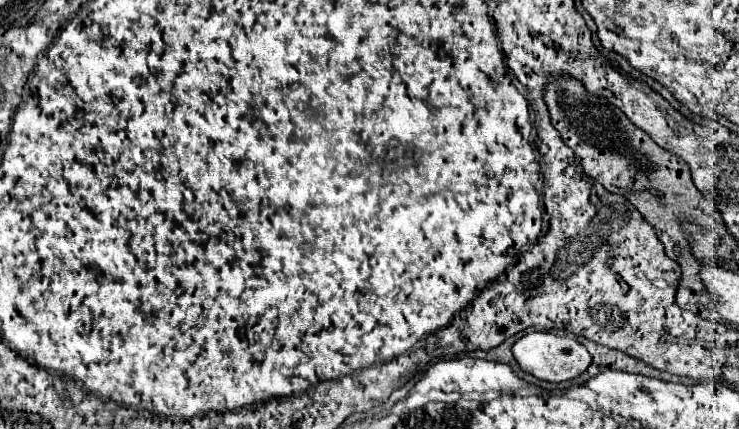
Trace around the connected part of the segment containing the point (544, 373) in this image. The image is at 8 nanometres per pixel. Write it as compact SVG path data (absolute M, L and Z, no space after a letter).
M526 333L524 337L520 337L514 347L512 353L516 357L516 361L520 363L522 371L542 379L542 381L550 381L550 383L562 383L562 381L570 381L580 377L592 363L592 357L588 353L588 349L584 345L580 345L576 339L570 337L560 337L560 335L552 335L552 333Z

